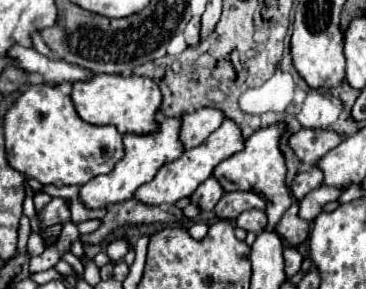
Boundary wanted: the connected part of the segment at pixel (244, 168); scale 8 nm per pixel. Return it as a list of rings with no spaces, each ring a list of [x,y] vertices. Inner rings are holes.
[[[271,125],[271,127],[265,127],[265,129],[259,129],[255,131],[249,139],[245,139],[245,147],[231,155],[229,159],[221,161],[215,171],[213,171],[213,177],[221,183],[223,187],[223,179],[233,183],[237,189],[241,191],[255,191],[257,195],[261,195],[265,201],[267,201],[267,207],[265,207],[265,213],[267,213],[267,227],[265,231],[273,231],[277,221],[281,219],[281,215],[291,207],[293,199],[291,199],[291,193],[285,185],[285,159],[279,151],[279,137],[283,133],[283,125]]]

